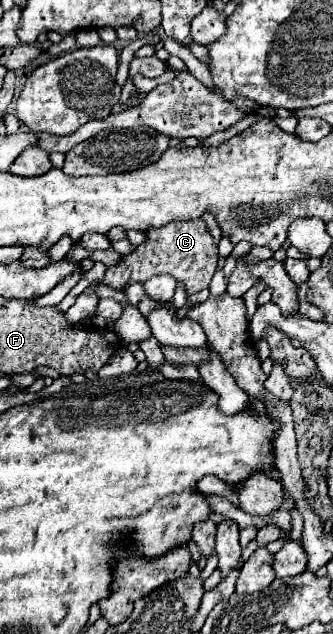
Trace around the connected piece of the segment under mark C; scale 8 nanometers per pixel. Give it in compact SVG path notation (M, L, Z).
M202 219L192 221L172 221L164 227L148 229L146 241L138 245L132 253L124 255L116 265L106 267L104 277L98 281L100 285L108 285L116 291L124 291L134 283L146 283L154 275L172 275L178 283L184 285L186 295L194 295L202 289L208 289L210 279L216 271L218 245L210 235L206 223Z

